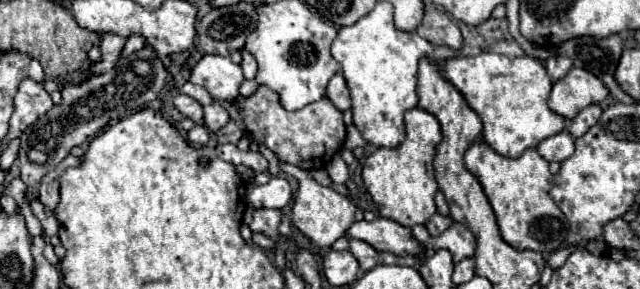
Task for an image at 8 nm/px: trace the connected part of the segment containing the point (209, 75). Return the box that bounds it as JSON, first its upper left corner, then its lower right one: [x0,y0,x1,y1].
[190,55,244,101]

